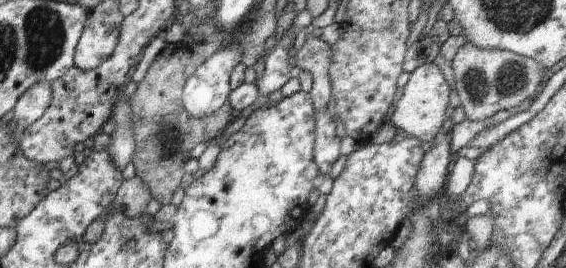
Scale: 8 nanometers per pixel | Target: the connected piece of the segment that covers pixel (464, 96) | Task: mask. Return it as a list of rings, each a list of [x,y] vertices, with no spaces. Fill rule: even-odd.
[[[471,42],[462,45],[452,60],[455,103],[463,106],[466,119],[483,121],[504,109],[515,109],[535,95],[543,83],[544,67],[536,60],[500,49],[484,50]]]

